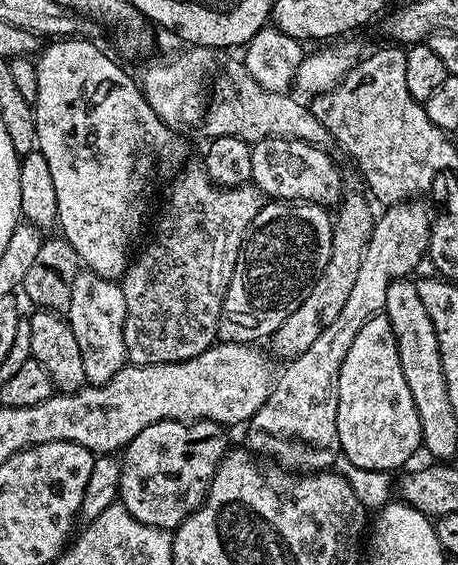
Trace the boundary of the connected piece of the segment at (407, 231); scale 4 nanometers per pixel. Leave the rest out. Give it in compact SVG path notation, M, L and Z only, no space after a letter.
M425 202L391 204L383 210L386 212L379 214L361 261L360 274L344 309L340 309L336 321L312 341L305 353L289 360L283 366L286 368L277 372L268 401L264 401L250 418L245 431L251 452L267 455L270 458L267 460L295 473L325 471L333 468L333 463L340 459L342 446L336 429L340 369L344 357L348 357L348 349L352 349L352 341L356 341L356 333L368 325L373 315L383 314L389 283L413 276L414 269L429 252L432 215L422 203Z

